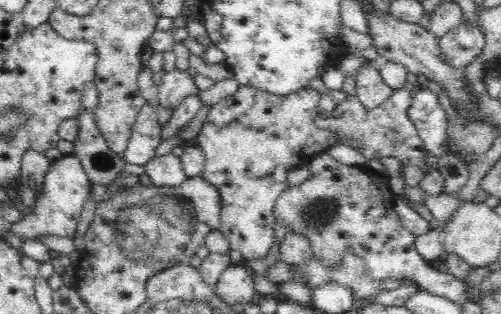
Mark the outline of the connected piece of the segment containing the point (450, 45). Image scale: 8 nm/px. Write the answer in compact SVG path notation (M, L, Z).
M463 23L454 27L439 40L444 60L455 68L465 70L485 47L485 38L480 28Z

